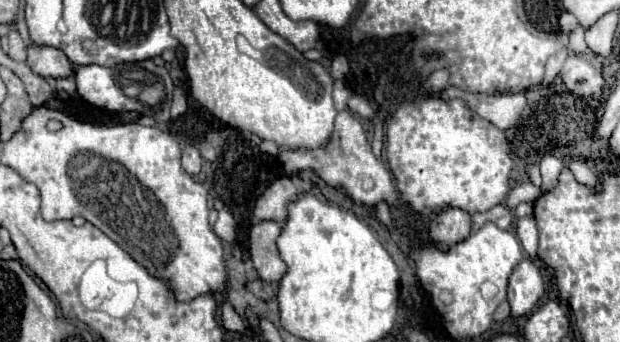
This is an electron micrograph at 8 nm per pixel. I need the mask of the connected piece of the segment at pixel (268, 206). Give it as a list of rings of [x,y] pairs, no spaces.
[[[278,178],[272,182],[266,192],[256,200],[254,216],[256,220],[276,220],[282,222],[286,218],[286,204],[296,196],[296,188],[290,178]]]

